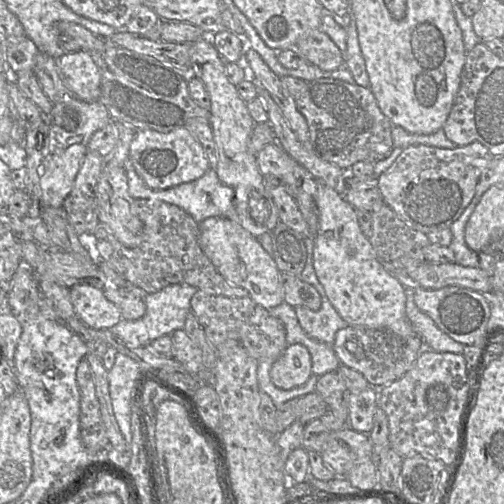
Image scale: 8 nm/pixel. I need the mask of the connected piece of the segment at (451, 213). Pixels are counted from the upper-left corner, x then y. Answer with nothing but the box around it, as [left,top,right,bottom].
[377,142,493,234]

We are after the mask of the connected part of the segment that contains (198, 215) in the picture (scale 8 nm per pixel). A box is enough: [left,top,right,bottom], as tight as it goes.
[123,159,235,222]

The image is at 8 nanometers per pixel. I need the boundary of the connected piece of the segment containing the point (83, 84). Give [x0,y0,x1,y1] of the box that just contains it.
[58,52,102,102]

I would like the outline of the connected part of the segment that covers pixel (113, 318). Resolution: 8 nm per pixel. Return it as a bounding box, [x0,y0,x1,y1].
[70,284,122,329]

